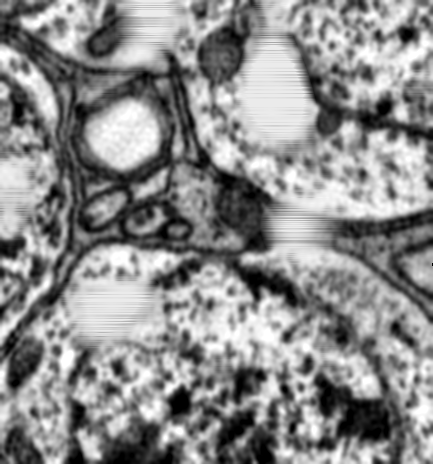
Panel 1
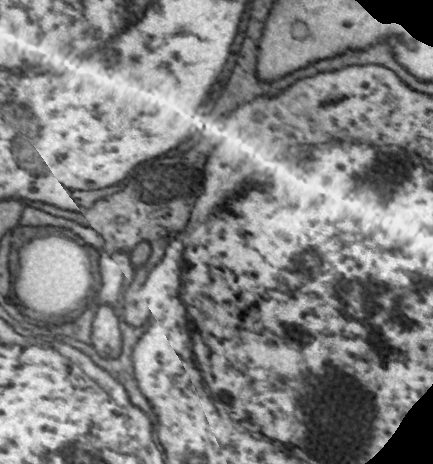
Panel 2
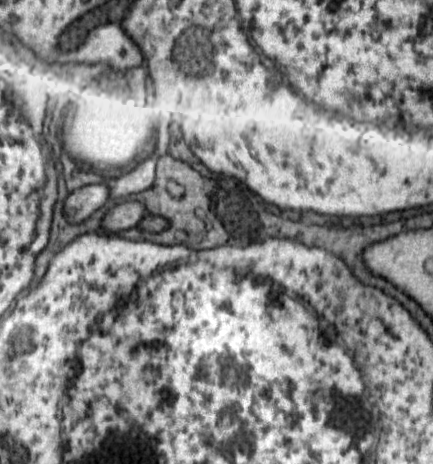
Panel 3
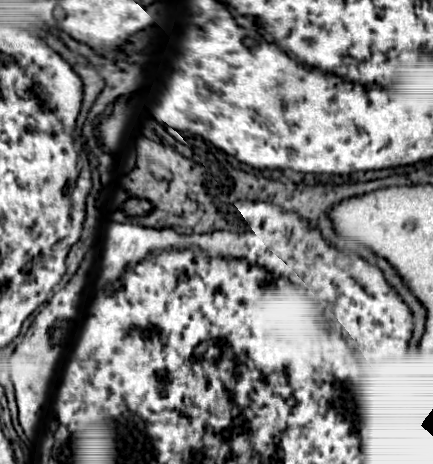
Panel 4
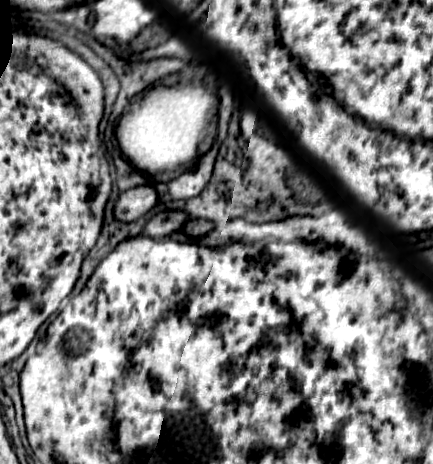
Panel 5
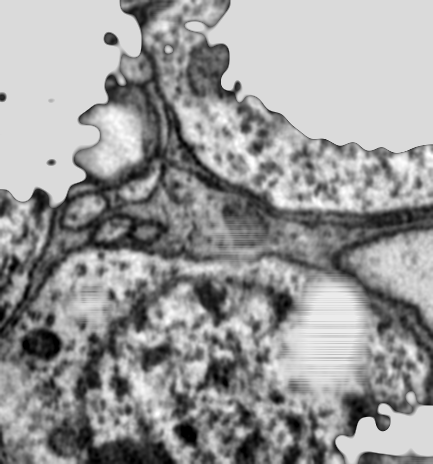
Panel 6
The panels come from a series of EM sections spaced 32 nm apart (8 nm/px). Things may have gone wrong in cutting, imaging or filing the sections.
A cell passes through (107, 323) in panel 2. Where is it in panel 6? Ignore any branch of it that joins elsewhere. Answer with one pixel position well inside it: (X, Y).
(85, 210)

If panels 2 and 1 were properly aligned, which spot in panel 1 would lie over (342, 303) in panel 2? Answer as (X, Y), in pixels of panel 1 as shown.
(229, 429)

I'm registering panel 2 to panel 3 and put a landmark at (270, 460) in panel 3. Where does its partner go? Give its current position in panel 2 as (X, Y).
(401, 274)

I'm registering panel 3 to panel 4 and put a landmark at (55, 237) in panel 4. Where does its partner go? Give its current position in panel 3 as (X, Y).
(19, 244)

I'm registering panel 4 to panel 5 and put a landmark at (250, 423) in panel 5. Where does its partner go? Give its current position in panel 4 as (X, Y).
(188, 432)

